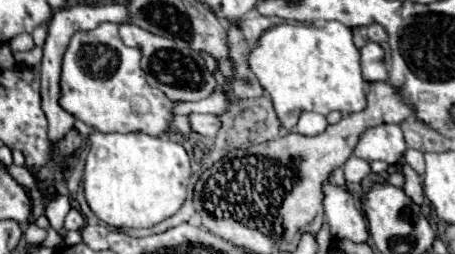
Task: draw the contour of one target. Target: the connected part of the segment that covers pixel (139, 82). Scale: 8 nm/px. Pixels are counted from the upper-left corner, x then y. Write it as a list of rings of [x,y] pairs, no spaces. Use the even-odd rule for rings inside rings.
[[[99,23],[91,31],[73,35],[63,57],[59,103],[101,133],[143,131],[153,137],[161,137],[171,129],[173,107],[177,105],[163,91],[149,87],[141,69],[141,51],[121,43],[115,23]]]

